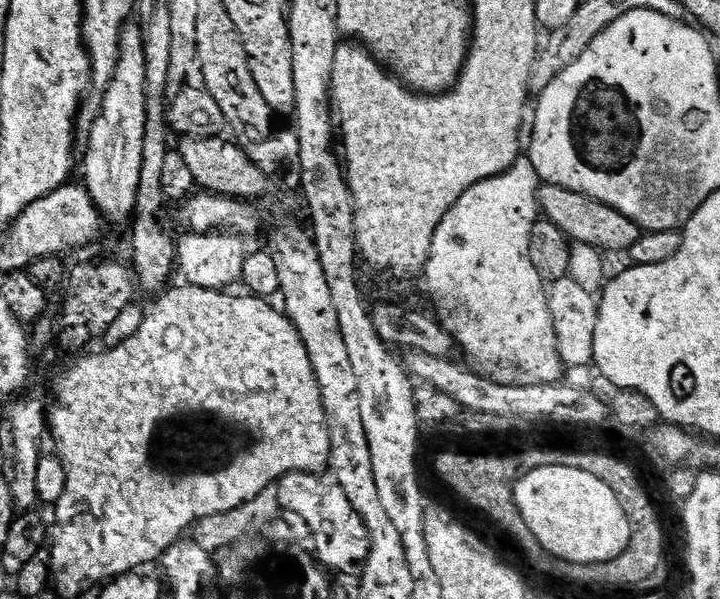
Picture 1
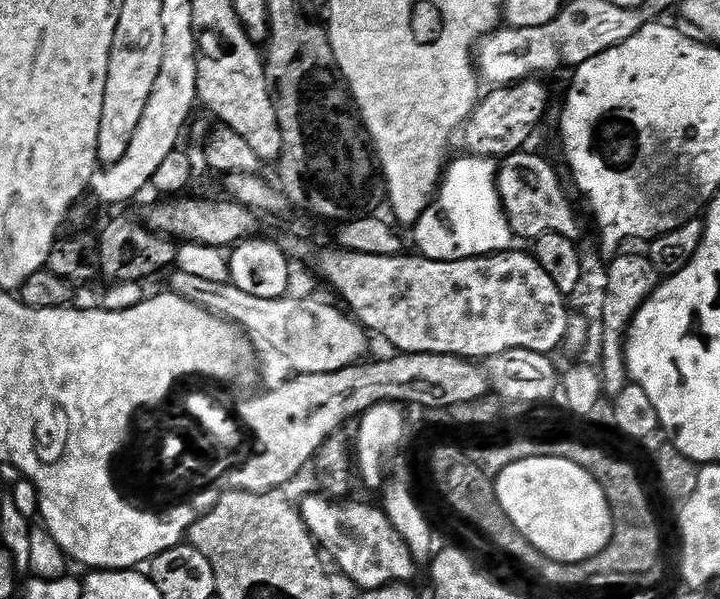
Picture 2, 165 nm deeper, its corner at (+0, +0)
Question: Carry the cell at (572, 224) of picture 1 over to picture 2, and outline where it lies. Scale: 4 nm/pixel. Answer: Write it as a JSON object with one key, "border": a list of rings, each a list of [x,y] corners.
{"border":[[[521,150],[503,157],[496,174],[496,189],[512,227],[513,237],[520,239],[521,236],[528,242],[535,242],[540,236],[553,232],[572,241],[579,241],[579,236],[584,232],[584,224],[576,217],[576,208],[559,174],[552,169],[550,161],[528,151]]]}

